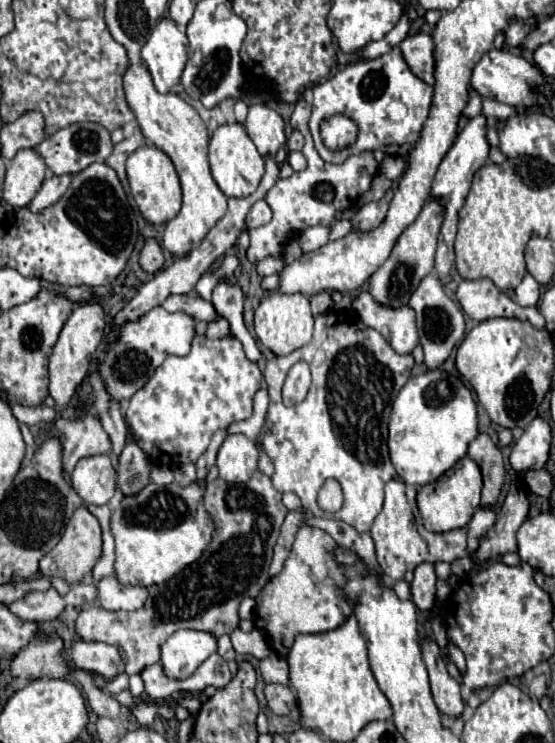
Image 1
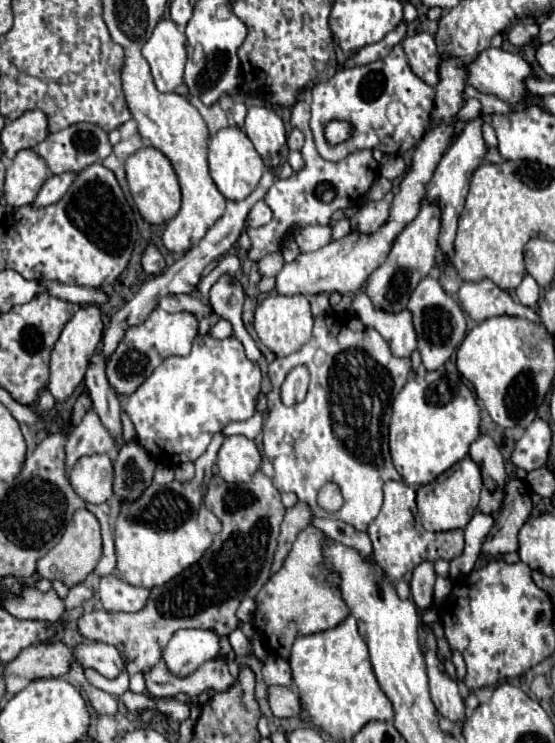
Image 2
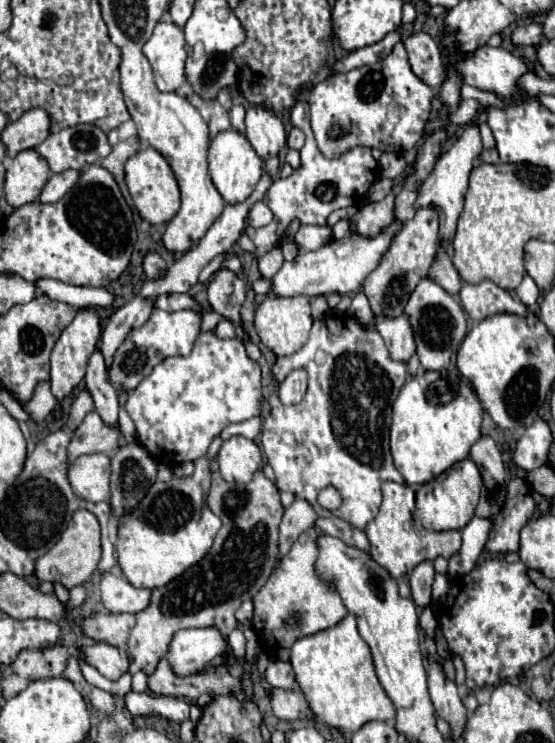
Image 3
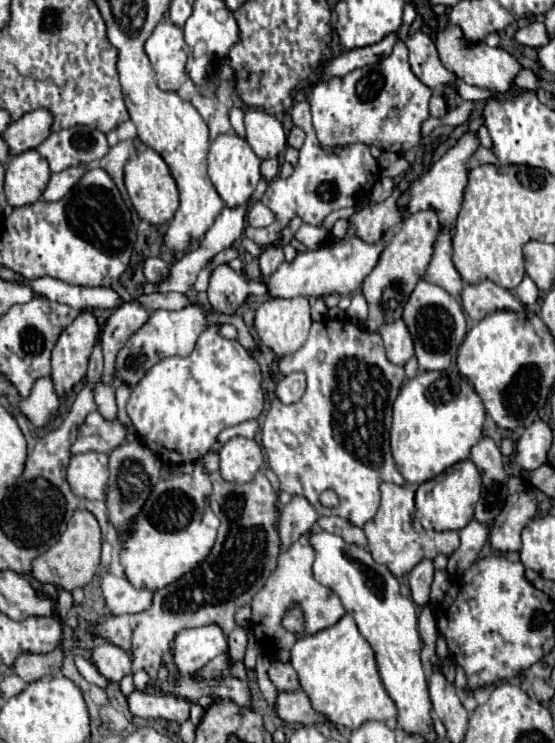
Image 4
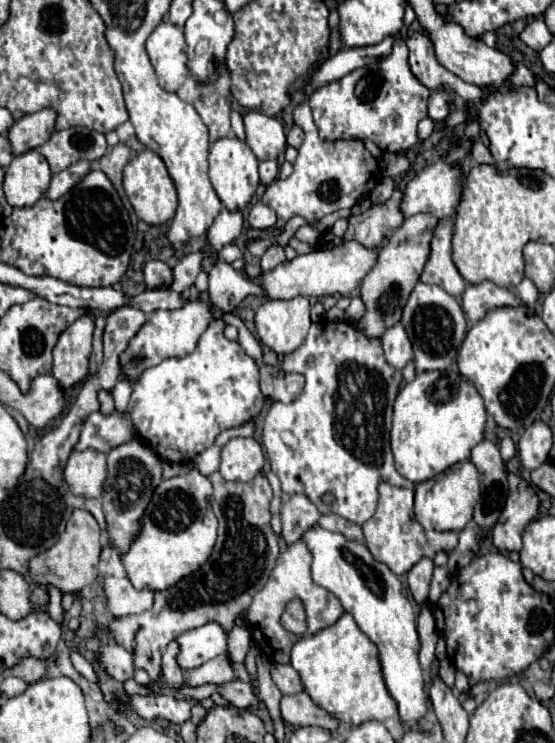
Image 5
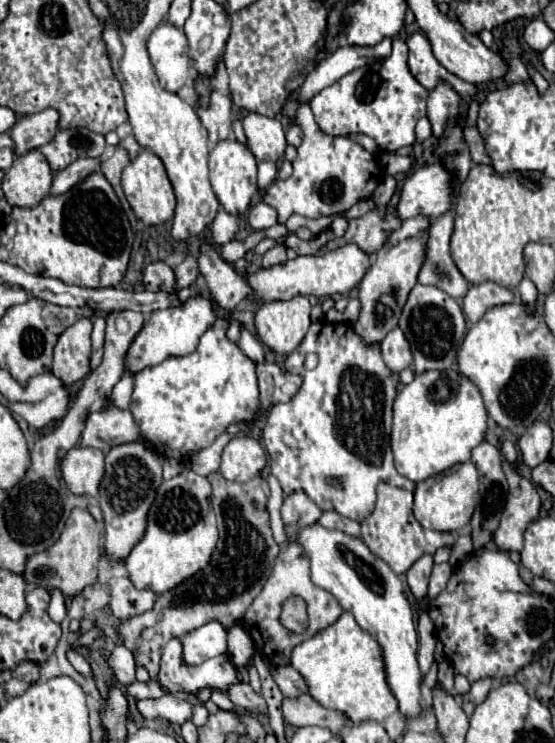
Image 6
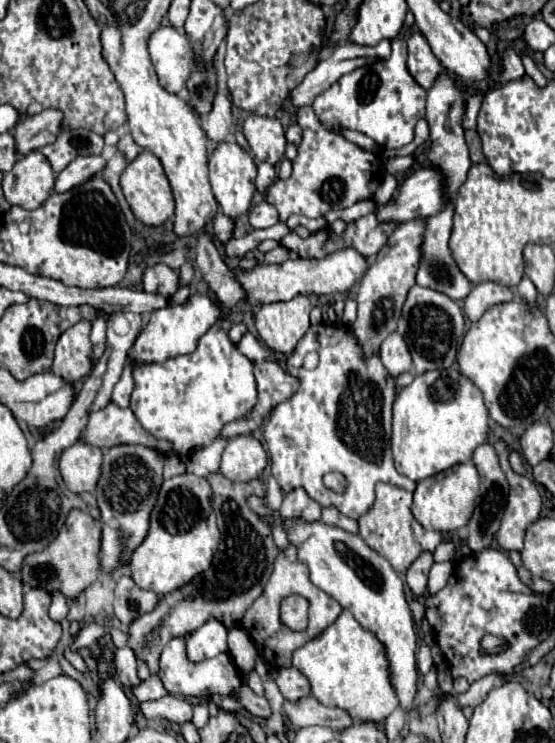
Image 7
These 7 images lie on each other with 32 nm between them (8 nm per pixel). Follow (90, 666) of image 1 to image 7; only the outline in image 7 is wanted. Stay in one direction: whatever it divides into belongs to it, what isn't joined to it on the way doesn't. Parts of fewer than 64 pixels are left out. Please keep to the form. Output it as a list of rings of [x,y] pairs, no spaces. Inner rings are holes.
[[[116,648],[114,666],[116,666],[116,676],[124,688],[134,688],[140,684],[140,678],[136,672],[136,656],[132,648]]]

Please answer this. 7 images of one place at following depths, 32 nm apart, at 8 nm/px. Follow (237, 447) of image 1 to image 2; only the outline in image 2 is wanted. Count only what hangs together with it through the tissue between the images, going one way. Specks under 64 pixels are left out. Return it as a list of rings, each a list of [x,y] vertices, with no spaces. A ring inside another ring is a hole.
[[[230,436],[224,440],[218,452],[218,468],[220,476],[226,482],[242,484],[252,478],[252,474],[260,468],[262,454],[254,440],[246,436]]]

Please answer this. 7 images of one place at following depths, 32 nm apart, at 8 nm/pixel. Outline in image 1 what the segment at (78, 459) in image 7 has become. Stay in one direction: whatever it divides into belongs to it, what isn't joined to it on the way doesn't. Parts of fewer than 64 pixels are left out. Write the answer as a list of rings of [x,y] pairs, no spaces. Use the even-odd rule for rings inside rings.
[[[88,456],[80,460],[70,476],[72,488],[84,504],[106,504],[116,492],[116,470],[110,456]]]

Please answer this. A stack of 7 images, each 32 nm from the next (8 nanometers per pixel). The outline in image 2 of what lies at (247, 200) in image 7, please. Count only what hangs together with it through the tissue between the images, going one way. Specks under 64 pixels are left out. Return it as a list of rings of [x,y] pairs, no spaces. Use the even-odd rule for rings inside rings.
[[[228,126],[210,138],[208,164],[210,164],[210,176],[226,200],[244,200],[246,196],[250,196],[266,170],[262,158],[258,156],[248,136],[236,126]]]

